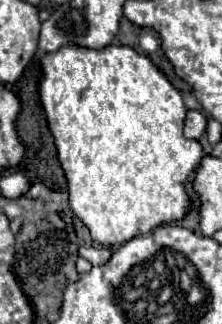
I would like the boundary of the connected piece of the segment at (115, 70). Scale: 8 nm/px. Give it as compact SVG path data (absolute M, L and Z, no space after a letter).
M66 44L56 52L48 52L44 54L44 58L40 60L40 80L38 80L38 94L40 94L40 102L42 108L46 112L48 118L48 128L54 136L56 148L58 148L58 158L60 164L64 168L66 174L66 182L68 182L68 202L70 208L74 210L74 214L88 226L92 240L98 244L108 244L108 246L118 246L128 242L132 236L138 234L148 234L154 228L168 224L172 220L180 220L190 204L190 198L186 194L186 184L190 174L194 172L194 168L198 166L200 158L204 156L200 144L196 140L186 140L182 130L184 130L184 120L186 120L186 106L182 102L180 92L168 82L168 78L164 76L164 72L146 56L146 54L138 54L134 48L130 46L122 46L122 44L108 44L102 50L94 50L94 48L84 48L84 46L76 46L76 44Z

